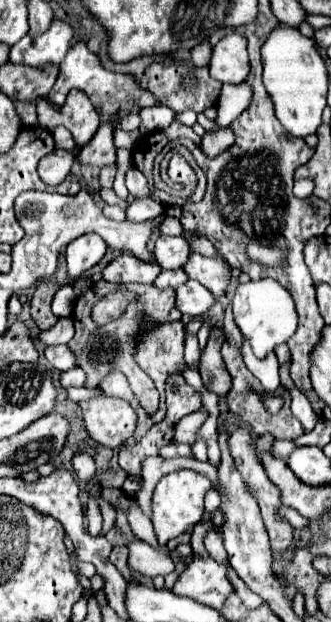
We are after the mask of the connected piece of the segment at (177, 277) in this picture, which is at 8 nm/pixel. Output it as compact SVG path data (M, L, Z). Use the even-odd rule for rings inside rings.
M173 269L173 271L161 271L159 277L155 279L155 285L161 287L161 289L167 289L167 287L177 287L181 283L185 283L189 277L185 273L185 269Z

